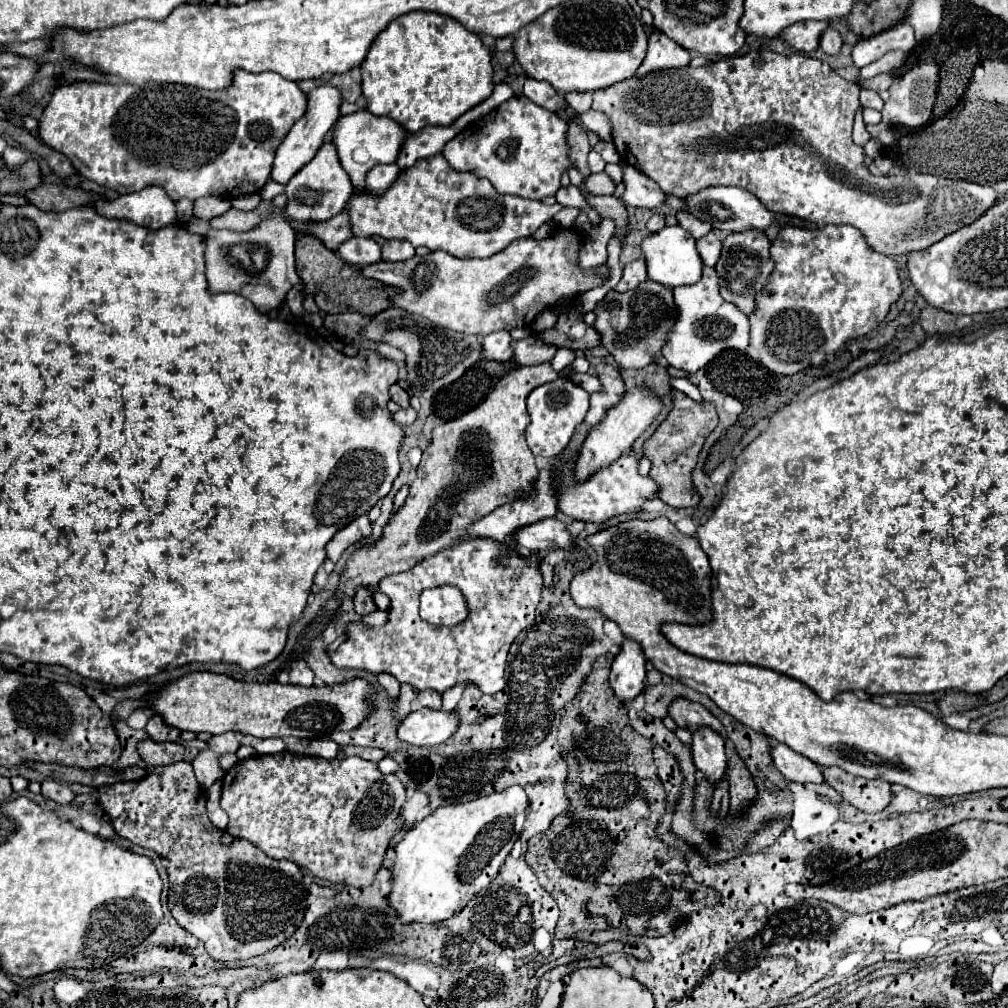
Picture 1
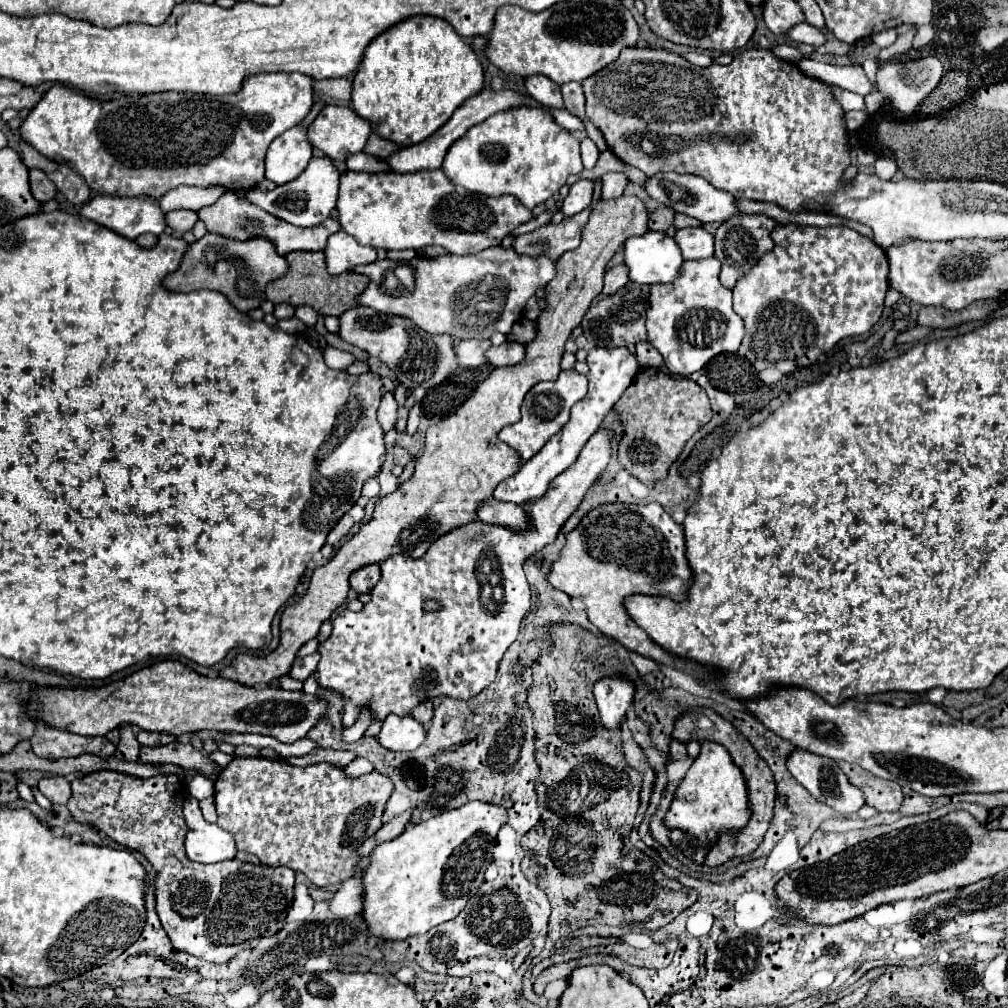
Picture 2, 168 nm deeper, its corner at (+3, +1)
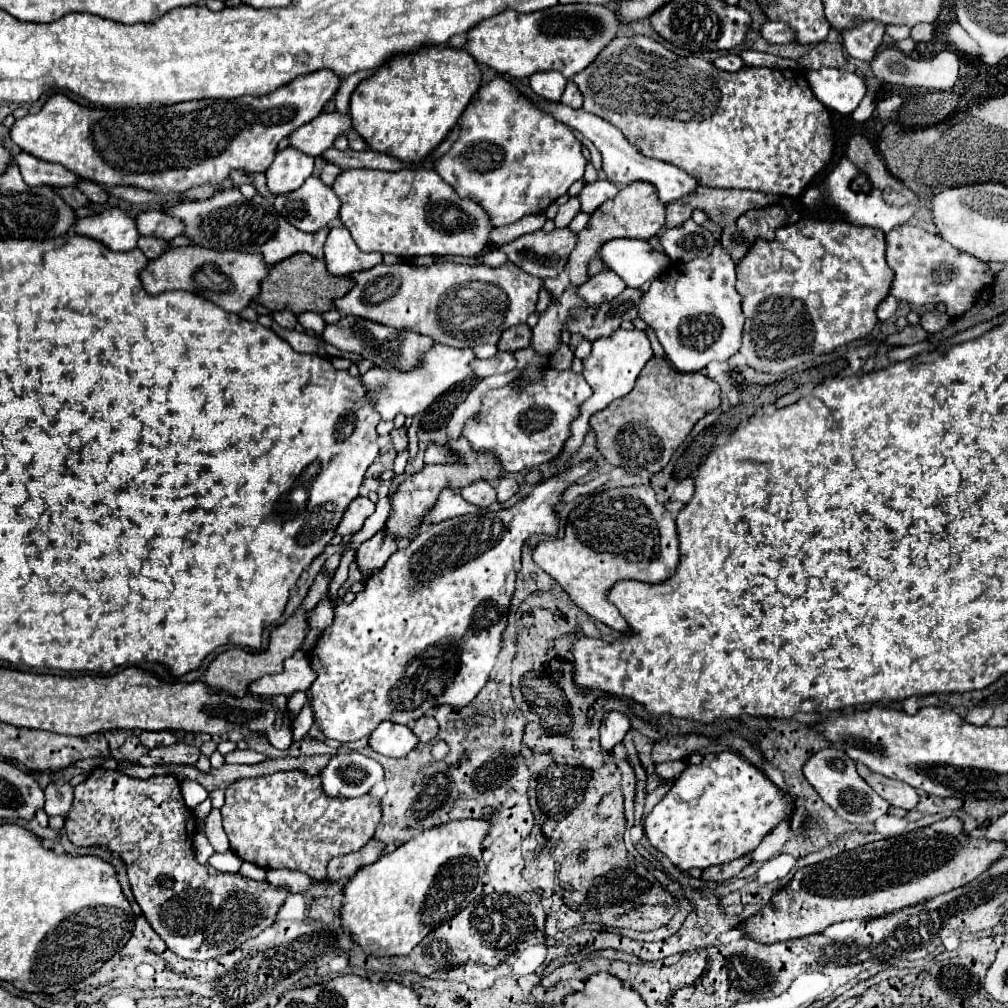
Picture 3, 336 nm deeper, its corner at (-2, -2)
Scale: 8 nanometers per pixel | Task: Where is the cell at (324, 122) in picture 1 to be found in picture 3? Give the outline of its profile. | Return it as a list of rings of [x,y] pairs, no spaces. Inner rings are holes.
[[[283,148],[277,152],[271,168],[267,170],[267,186],[277,196],[297,190],[313,172],[313,156],[297,148]]]

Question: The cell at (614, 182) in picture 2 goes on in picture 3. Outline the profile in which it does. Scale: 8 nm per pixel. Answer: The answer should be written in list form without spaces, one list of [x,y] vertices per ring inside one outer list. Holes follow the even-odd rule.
[[[595,180],[591,184],[585,184],[585,188],[579,192],[579,200],[583,202],[583,212],[587,214],[595,212],[603,202],[615,198],[617,192],[619,188],[609,180]]]

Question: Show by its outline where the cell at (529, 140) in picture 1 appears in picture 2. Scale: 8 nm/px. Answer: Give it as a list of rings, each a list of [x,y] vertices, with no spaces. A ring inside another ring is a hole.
[[[532,107],[508,109],[488,117],[478,125],[472,125],[472,129],[466,131],[466,135],[462,135],[450,145],[442,165],[442,171],[446,173],[446,177],[450,177],[452,183],[462,185],[472,193],[482,193],[488,197],[512,195],[528,209],[534,209],[536,205],[550,199],[554,193],[558,193],[558,189],[566,183],[570,175],[578,175],[582,169],[584,167],[580,159],[580,141],[572,137],[566,129],[556,125],[554,119],[542,109]]]

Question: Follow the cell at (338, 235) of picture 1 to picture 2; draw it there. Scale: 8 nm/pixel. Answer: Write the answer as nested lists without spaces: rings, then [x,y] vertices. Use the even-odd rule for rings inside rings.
[[[226,193],[214,205],[202,207],[198,211],[198,219],[206,225],[206,231],[214,233],[214,235],[222,235],[222,237],[238,239],[238,241],[264,237],[264,239],[274,243],[278,255],[286,255],[290,251],[322,251],[326,247],[326,239],[340,229],[340,223],[334,217],[330,217],[322,225],[314,225],[314,227],[290,225],[278,217],[272,217],[264,209],[258,209],[258,205],[236,197],[234,193]]]

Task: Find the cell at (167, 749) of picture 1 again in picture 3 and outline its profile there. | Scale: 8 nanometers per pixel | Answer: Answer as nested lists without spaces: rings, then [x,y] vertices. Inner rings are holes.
[[[177,742],[173,746],[159,746],[155,750],[149,750],[149,756],[155,764],[195,764],[199,750]]]

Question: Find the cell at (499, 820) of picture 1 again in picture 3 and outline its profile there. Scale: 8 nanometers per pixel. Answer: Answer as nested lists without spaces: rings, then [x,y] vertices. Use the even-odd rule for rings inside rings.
[[[459,820],[447,822],[429,830],[423,830],[419,836],[411,838],[407,844],[397,846],[391,854],[383,854],[371,866],[361,868],[345,884],[345,900],[341,908],[341,924],[351,932],[353,940],[371,956],[397,956],[409,954],[429,932],[437,926],[451,920],[467,902],[473,902],[483,892],[485,862],[481,858],[483,838],[489,834],[491,822],[487,820]]]

